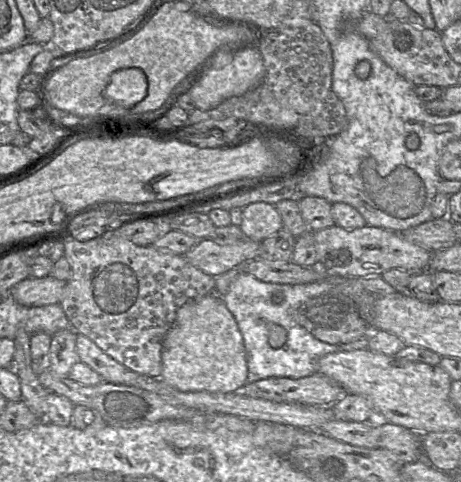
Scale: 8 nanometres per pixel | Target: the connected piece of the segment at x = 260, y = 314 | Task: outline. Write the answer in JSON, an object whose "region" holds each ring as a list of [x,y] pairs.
{"region":[[[245,272],[237,274],[221,298],[234,316],[243,337],[248,383],[272,377],[307,377],[317,372],[319,360],[327,354],[365,350],[368,347],[369,337],[336,345],[322,342],[298,323],[297,313],[302,304],[329,293],[336,286],[329,282],[296,285],[267,283]]]}

